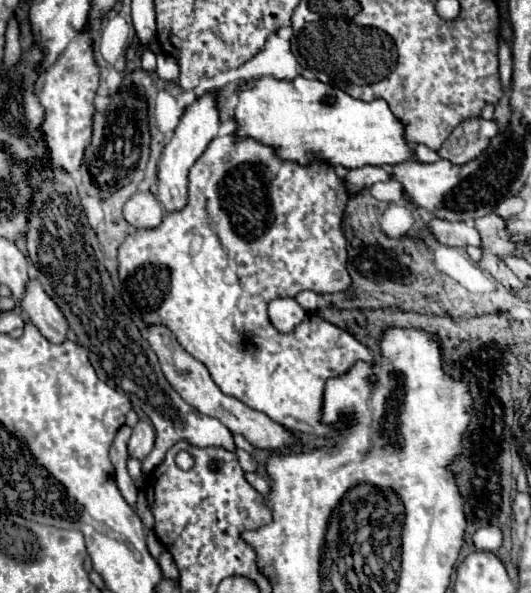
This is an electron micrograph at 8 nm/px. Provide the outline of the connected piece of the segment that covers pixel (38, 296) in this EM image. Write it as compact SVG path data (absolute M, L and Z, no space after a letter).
M30 278L26 284L26 294L20 300L22 310L28 314L30 322L52 342L60 344L66 340L68 324L64 322L64 316L60 314L60 308L44 294L44 288L38 280Z

